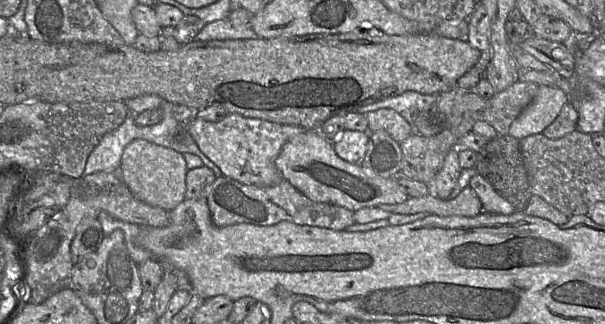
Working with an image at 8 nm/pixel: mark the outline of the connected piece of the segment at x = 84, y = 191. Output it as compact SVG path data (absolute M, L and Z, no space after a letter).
M57 173L61 177L58 182L66 182L70 186L71 197L61 211L52 216L48 222L22 240L24 257L27 263L26 282L29 287L29 301L34 304L43 303L56 292L70 286L73 270L71 243L76 235L80 222L86 217L97 217L105 211L121 221L141 226L164 227L169 224L169 211L151 206L137 199L128 186L119 183L105 188L90 187L81 178L70 178Z

